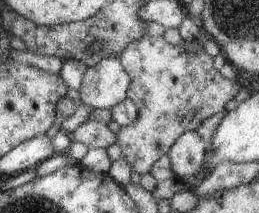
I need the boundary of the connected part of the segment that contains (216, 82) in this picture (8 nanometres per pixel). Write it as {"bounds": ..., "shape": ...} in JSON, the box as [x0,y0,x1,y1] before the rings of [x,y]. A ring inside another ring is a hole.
{"bounds":[115,35,241,175],"shape":[[[146,35],[129,42],[119,59],[130,77],[127,98],[136,105],[139,113],[131,125],[121,127],[119,133],[115,134],[116,143],[120,146],[123,159],[130,165],[133,172],[138,172],[140,175],[148,174],[152,165],[167,154],[181,134],[194,131],[207,118],[225,111],[226,103],[235,98],[241,89],[238,81],[226,79],[220,71],[214,69],[213,59],[205,52],[201,38],[191,42],[181,39],[178,44],[171,45],[164,37]]]}

